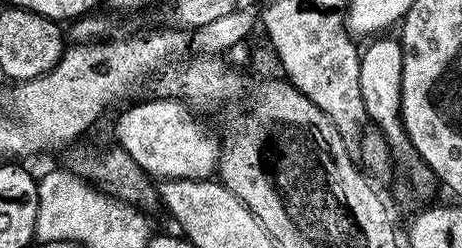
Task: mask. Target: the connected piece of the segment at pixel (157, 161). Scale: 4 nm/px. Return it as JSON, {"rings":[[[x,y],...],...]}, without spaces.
{"rings":[[[154,97],[153,102],[139,102],[129,107],[117,122],[116,141],[139,164],[145,169],[146,174],[157,180],[164,179],[210,179],[218,169],[221,159],[222,143],[220,137],[214,134],[201,122],[197,121],[194,111],[184,102],[176,98]]]}

